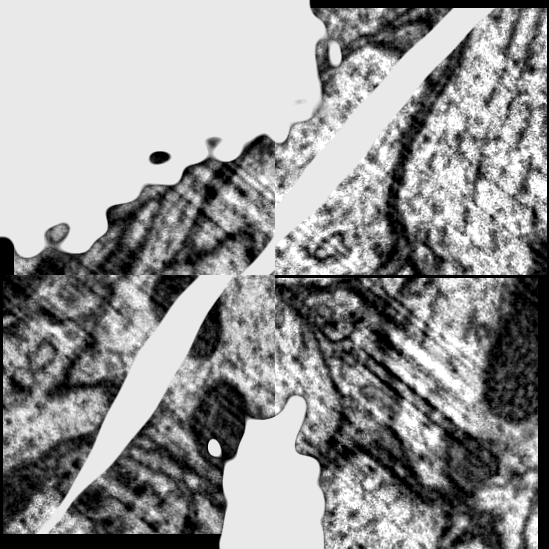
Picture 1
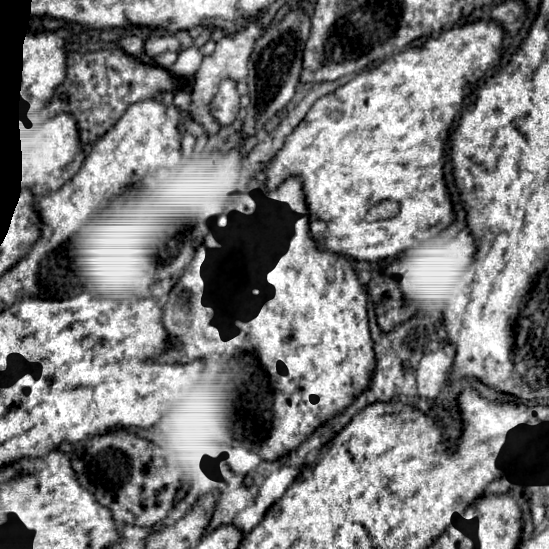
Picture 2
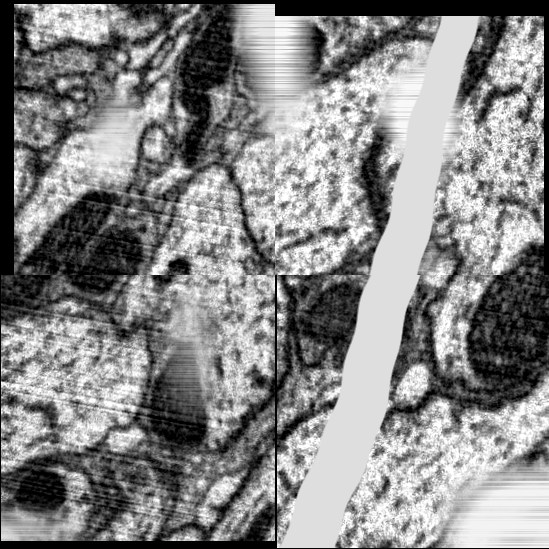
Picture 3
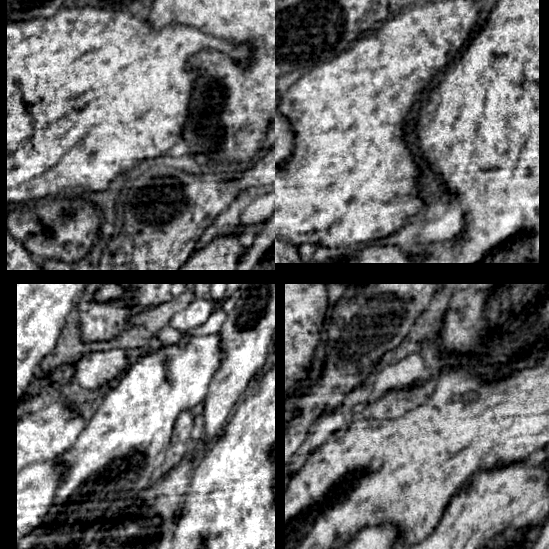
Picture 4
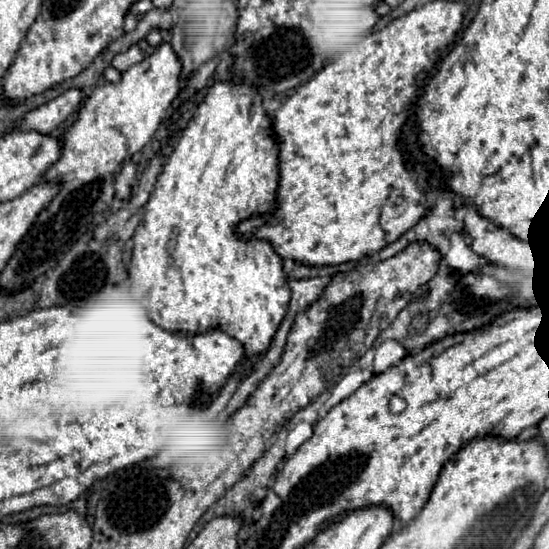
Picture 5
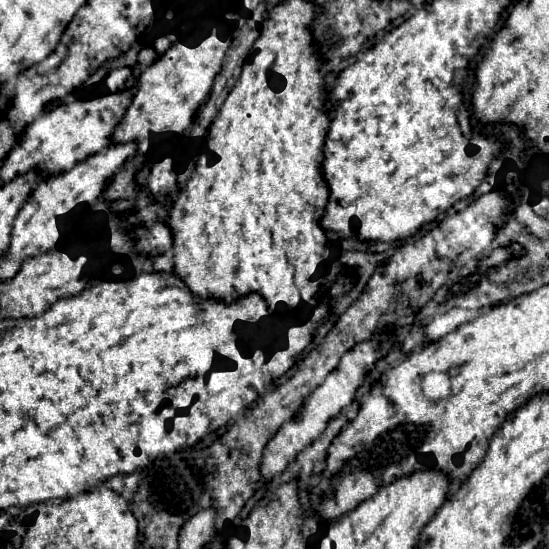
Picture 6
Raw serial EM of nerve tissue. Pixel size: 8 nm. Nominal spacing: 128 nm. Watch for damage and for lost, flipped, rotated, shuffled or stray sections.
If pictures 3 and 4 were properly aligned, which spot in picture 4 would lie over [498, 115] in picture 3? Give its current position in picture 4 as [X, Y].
[484, 82]

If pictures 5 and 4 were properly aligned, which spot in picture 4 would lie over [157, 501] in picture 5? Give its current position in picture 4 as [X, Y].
[181, 198]

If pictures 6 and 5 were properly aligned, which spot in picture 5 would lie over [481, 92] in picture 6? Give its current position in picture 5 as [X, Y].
[443, 109]

